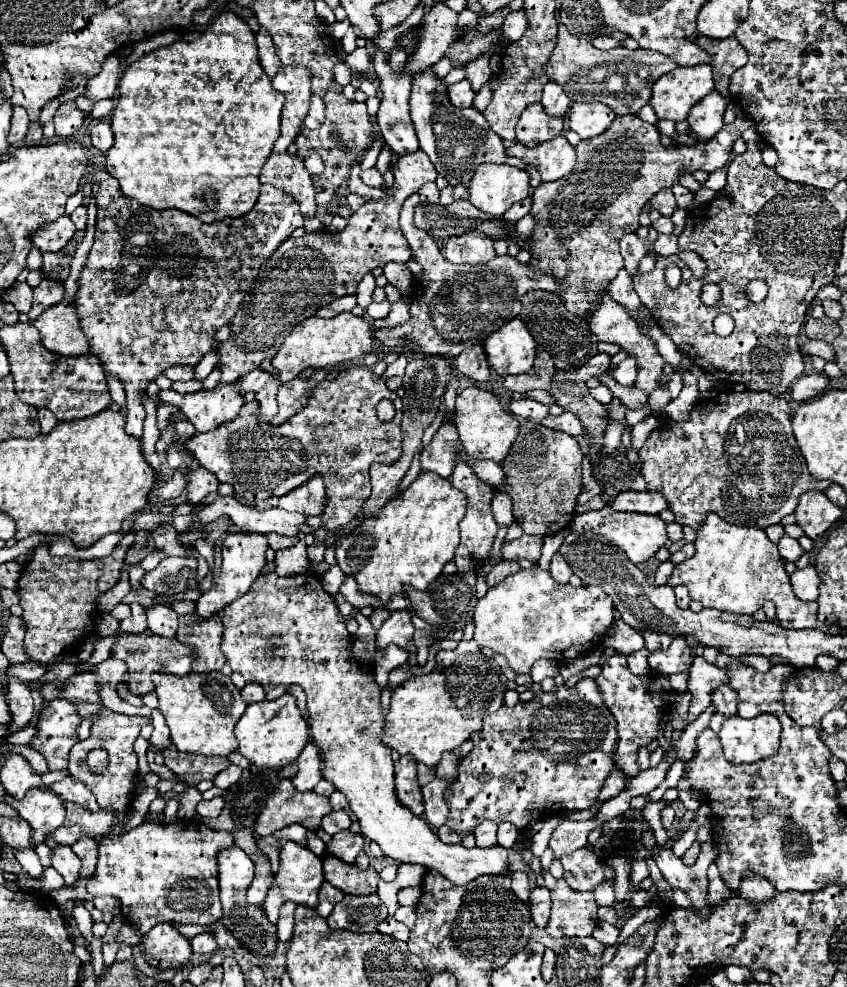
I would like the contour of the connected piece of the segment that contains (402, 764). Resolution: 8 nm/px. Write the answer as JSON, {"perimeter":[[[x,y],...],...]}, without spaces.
{"perimeter":[[[411,754],[401,756],[395,764],[395,792],[401,804],[413,810],[413,814],[423,814],[423,796],[417,784],[417,762]]]}

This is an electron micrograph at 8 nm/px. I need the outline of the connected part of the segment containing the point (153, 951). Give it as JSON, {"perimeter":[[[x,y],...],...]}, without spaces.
{"perimeter":[[[157,924],[141,938],[147,952],[147,962],[159,968],[179,968],[191,962],[191,944],[173,924]]]}

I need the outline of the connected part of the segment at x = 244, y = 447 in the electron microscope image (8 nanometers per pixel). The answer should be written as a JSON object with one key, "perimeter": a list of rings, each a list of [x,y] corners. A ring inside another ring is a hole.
{"perimeter":[[[365,366],[349,368],[343,370],[333,382],[323,380],[309,398],[308,405],[289,420],[289,424],[283,424],[281,432],[273,432],[269,424],[259,426],[257,422],[257,400],[247,402],[235,420],[225,422],[223,426],[217,426],[215,430],[209,430],[209,434],[193,434],[187,442],[185,448],[199,460],[203,468],[213,472],[219,482],[229,482],[235,486],[235,492],[249,502],[261,500],[267,496],[283,496],[289,490],[297,488],[299,484],[307,482],[313,474],[323,474],[325,486],[327,486],[328,503],[324,509],[321,526],[323,528],[339,528],[347,524],[361,508],[363,500],[371,496],[371,482],[369,482],[369,466],[373,462],[383,462],[383,464],[393,464],[401,456],[401,398],[391,392],[385,382],[381,382],[371,370]],[[389,398],[395,404],[395,418],[391,422],[381,422],[377,418],[377,404]]]}

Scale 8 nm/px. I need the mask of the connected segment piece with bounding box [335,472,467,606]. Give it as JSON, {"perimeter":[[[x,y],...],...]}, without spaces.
{"perimeter":[[[421,472],[407,490],[395,496],[375,518],[367,518],[351,538],[337,546],[337,564],[347,576],[355,578],[359,592],[379,598],[383,606],[397,594],[407,596],[405,586],[427,590],[443,566],[453,560],[465,506],[465,494],[453,488],[449,480],[433,472]]]}

